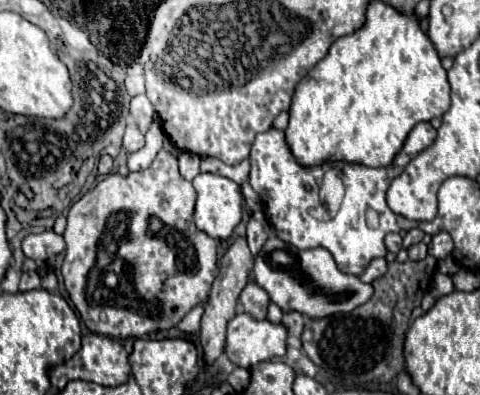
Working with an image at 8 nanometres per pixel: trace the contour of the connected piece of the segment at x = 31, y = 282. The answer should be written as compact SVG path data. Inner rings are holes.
M23 272L23 274L21 274L19 290L21 290L21 292L27 292L27 290L35 290L35 288L41 288L39 274L37 274L37 272Z

